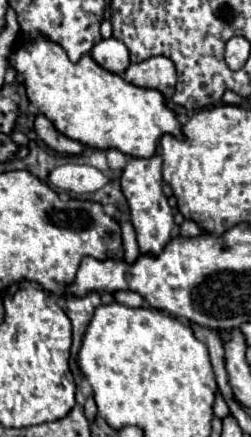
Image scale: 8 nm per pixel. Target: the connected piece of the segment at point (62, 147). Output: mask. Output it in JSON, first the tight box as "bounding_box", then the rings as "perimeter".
{"bounding_box":[35,115,85,155],"perimeter":[[[39,115],[35,119],[35,133],[37,137],[53,151],[57,153],[65,153],[65,155],[81,155],[85,151],[85,145],[81,145],[79,141],[73,141],[65,135],[61,135],[53,123],[45,117],[45,115]]]}

